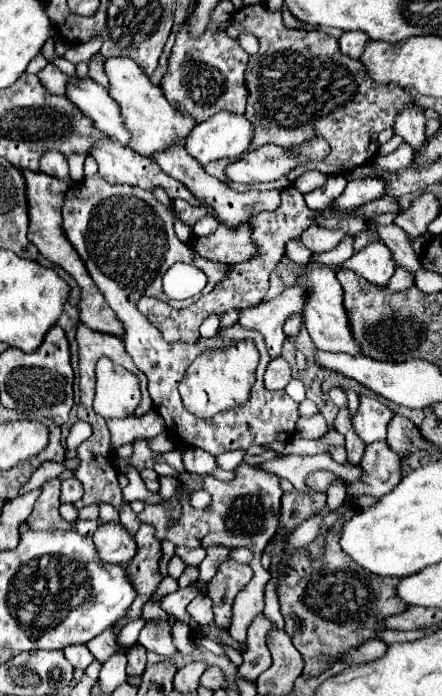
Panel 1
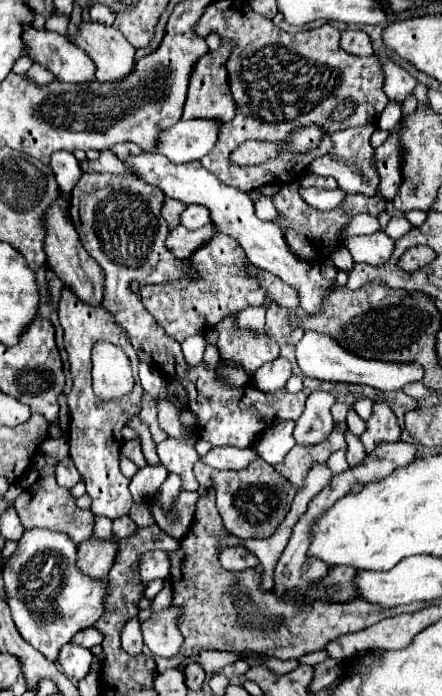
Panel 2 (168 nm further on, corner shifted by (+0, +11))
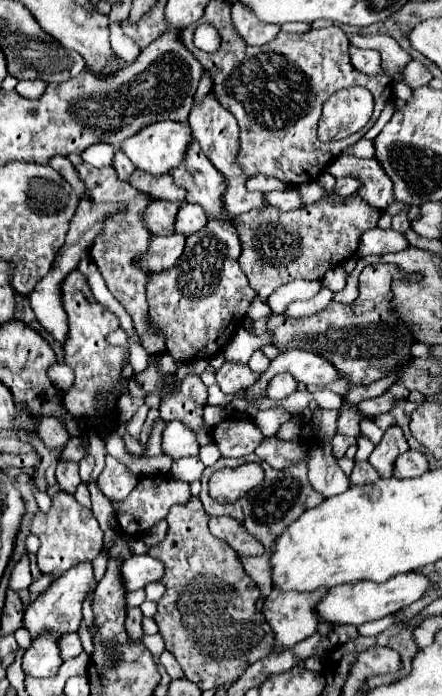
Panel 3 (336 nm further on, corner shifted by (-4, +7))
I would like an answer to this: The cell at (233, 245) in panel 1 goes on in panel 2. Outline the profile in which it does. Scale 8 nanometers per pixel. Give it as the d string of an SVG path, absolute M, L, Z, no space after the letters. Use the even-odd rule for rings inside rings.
M211 223L199 231L189 231L183 225L179 225L175 231L169 233L165 245L175 253L175 257L187 259L187 257L191 257L191 253L195 253L195 249L199 249L199 245L203 245L211 239L213 231L215 231L215 225L211 225Z

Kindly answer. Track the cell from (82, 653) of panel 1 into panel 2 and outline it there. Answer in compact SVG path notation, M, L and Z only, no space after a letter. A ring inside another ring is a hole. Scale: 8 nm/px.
M67 643L59 651L59 663L65 675L75 679L81 679L87 675L91 661L93 661L93 653L87 649L81 649L81 645L75 645L75 643Z

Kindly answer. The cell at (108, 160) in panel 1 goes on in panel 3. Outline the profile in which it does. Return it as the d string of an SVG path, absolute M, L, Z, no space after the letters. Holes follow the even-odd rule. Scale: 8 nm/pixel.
M193 141L187 147L183 165L173 169L169 175L177 185L187 189L189 203L199 203L209 217L217 217L221 221L233 223L233 219L227 219L223 205L225 181L221 173L213 167L213 163L203 155L197 141Z

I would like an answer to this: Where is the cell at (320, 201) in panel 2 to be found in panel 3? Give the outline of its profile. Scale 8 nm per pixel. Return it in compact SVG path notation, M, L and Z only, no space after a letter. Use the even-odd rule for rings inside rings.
M291 189L291 191L271 191L271 193L265 193L263 197L265 197L267 205L277 207L277 209L283 209L283 211L297 209L299 205L303 205L297 189Z

